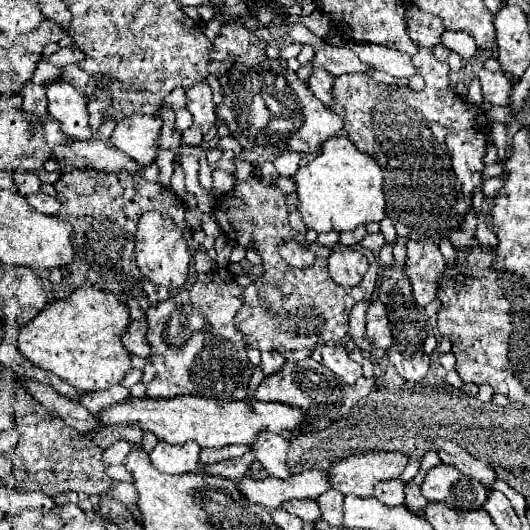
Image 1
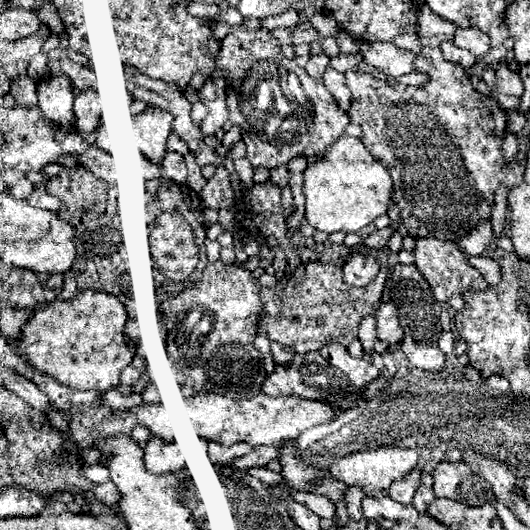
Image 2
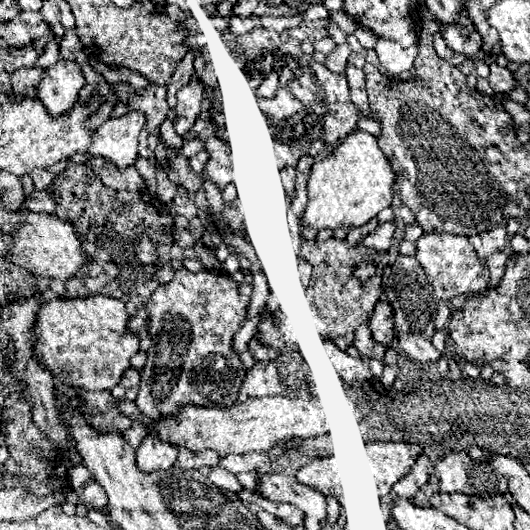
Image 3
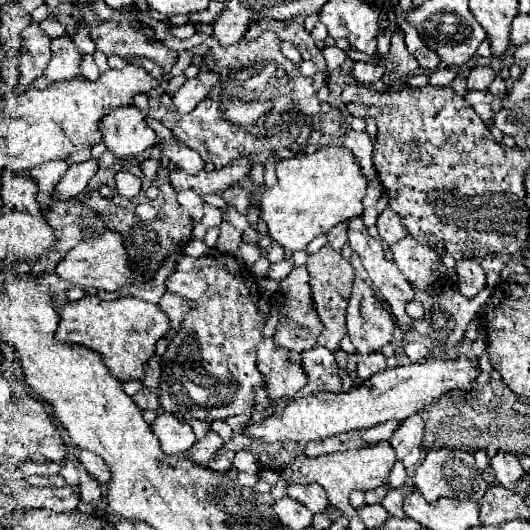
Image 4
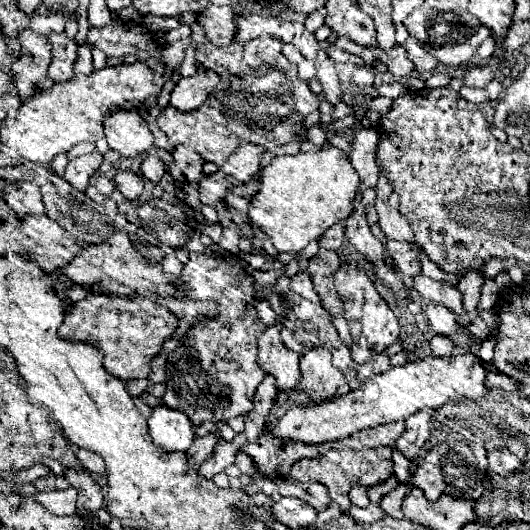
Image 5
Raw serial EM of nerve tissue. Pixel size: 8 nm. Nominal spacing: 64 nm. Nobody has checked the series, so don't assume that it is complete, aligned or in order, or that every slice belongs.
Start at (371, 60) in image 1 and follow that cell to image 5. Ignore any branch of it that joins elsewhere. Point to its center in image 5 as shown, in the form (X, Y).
(363, 77)

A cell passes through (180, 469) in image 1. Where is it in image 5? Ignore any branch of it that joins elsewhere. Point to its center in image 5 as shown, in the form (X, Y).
(173, 430)

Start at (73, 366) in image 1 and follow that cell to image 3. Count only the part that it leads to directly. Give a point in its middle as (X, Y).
(87, 342)

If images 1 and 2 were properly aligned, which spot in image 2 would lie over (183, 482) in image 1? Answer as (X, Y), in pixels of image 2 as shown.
(173, 484)

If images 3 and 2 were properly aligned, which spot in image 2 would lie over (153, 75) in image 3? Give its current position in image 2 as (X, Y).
(171, 71)

